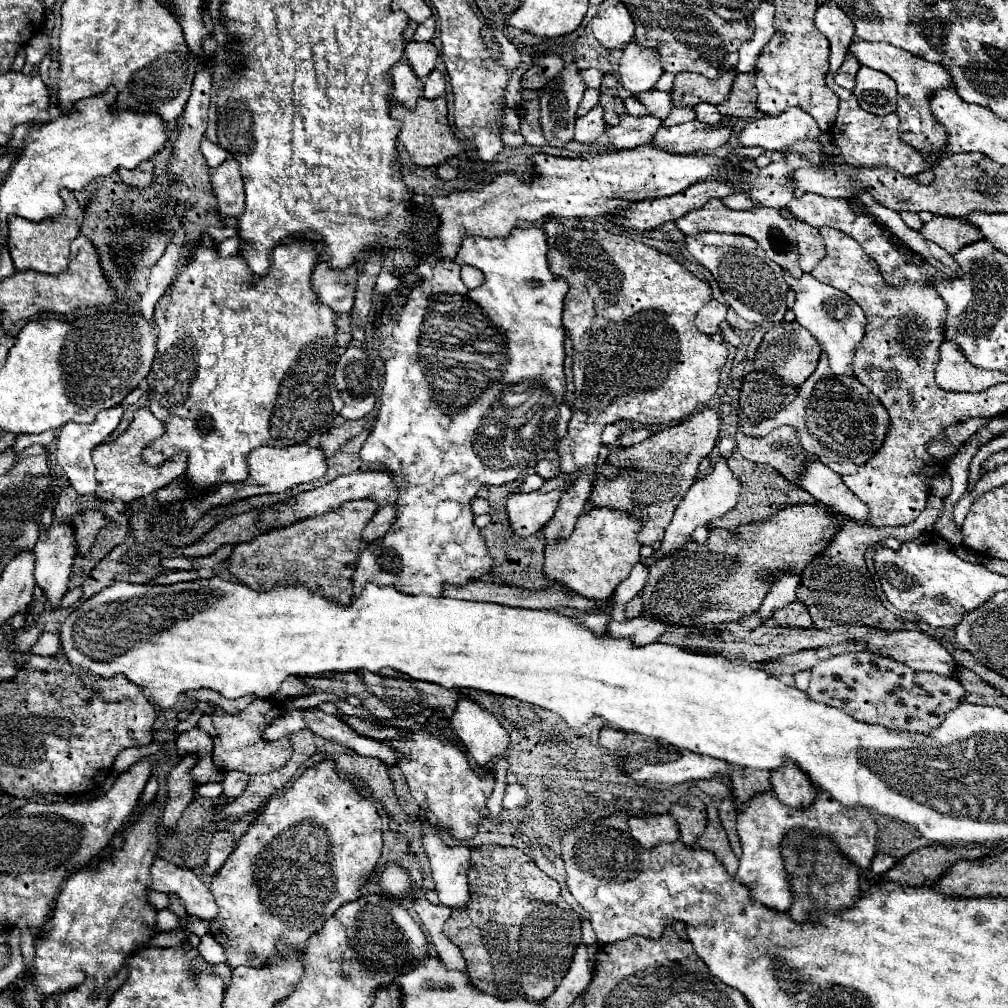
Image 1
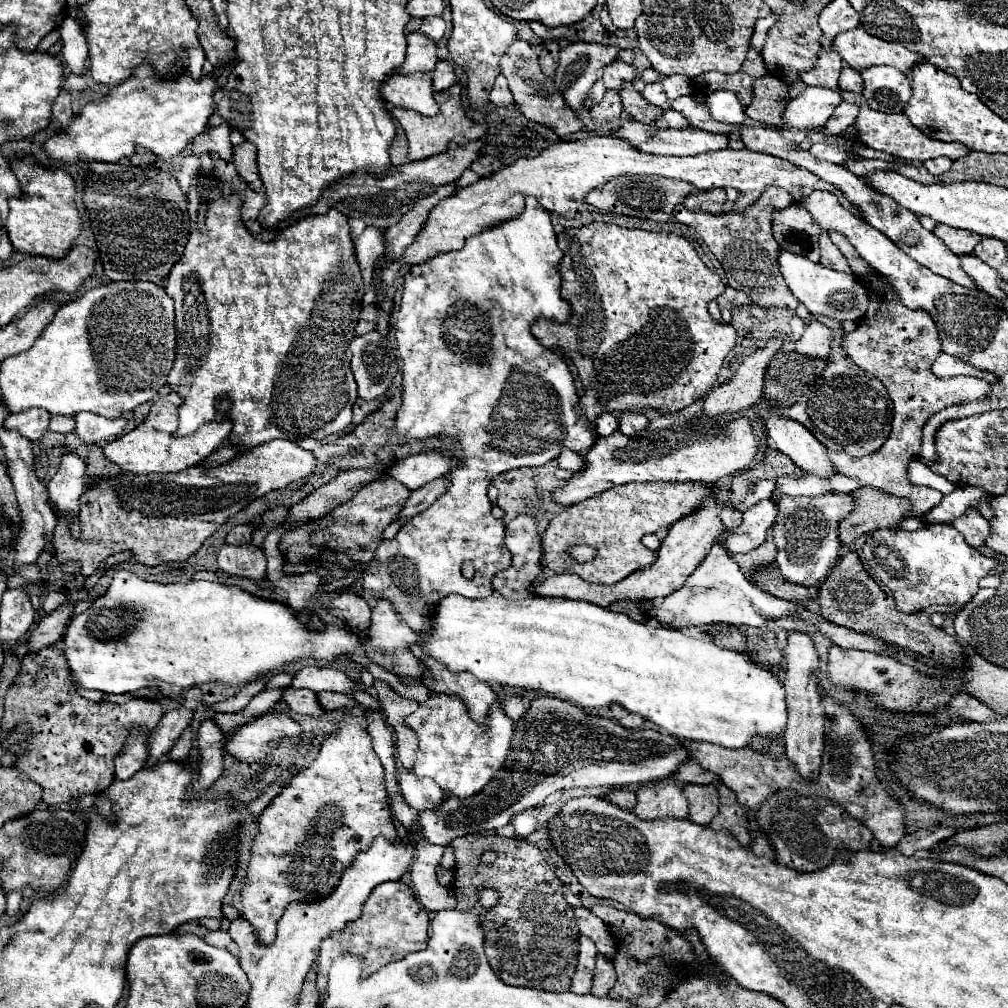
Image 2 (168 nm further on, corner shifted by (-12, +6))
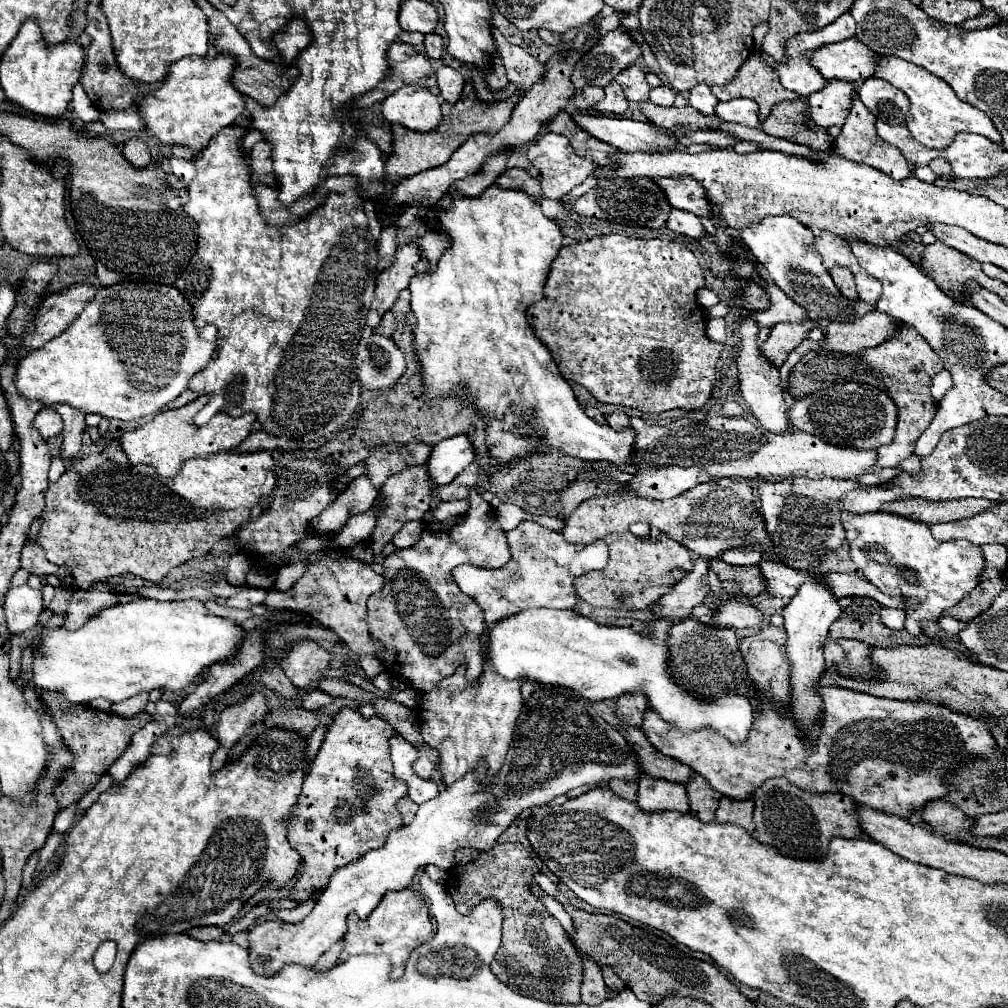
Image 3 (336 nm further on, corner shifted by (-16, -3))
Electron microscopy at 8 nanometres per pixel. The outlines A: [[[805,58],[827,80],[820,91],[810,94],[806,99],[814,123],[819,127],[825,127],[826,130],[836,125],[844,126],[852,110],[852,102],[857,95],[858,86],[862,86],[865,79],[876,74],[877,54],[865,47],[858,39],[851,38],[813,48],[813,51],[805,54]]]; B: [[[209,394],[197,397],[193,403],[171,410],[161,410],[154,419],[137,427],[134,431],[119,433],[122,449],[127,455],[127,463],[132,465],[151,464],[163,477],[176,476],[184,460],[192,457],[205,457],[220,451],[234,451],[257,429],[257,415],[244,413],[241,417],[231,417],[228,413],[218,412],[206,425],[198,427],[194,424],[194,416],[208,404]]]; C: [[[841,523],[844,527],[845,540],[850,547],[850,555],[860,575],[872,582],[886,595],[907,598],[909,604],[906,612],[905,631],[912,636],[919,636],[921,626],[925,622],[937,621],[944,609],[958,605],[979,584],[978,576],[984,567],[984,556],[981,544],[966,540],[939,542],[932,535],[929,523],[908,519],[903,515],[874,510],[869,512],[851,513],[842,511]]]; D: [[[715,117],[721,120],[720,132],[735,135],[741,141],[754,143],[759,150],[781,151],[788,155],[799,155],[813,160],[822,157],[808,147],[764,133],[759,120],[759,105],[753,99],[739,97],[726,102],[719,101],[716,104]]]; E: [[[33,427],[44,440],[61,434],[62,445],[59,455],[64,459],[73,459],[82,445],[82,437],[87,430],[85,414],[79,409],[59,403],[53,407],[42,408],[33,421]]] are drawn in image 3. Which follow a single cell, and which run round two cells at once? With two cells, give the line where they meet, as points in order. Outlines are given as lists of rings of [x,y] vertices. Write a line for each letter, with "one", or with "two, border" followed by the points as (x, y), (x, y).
A: two, border (827, 80), (831, 78), (852, 79), (858, 85)
B: one
C: one
D: two, border (721, 121), (741, 124), (760, 127)
E: two, border (53, 407), (62, 420), (61, 433)

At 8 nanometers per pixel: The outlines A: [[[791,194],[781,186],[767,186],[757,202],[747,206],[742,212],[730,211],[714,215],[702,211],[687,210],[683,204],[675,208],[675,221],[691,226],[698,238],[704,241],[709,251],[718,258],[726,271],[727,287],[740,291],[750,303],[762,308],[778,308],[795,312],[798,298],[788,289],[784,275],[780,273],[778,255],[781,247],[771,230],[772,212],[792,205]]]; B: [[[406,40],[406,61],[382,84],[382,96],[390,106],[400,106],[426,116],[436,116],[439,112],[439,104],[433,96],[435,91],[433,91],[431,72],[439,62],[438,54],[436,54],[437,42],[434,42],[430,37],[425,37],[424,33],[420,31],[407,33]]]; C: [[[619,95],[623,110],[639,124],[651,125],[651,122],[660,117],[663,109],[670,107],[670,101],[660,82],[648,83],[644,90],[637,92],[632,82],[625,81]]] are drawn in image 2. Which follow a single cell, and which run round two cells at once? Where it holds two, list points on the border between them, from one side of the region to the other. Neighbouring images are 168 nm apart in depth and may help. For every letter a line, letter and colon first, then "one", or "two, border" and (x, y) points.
A: one
B: two, border (395, 73), (413, 73), (430, 73)
C: two, border (640, 92), (647, 101), (662, 109)

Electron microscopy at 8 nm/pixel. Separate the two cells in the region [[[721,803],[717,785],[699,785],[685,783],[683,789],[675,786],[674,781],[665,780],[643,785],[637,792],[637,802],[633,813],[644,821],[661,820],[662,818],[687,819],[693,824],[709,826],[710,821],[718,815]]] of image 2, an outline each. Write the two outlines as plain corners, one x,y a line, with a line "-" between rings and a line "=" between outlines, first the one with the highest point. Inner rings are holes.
665,780
643,785
637,792
637,802
633,813
644,821
662,818
687,819
689,806
682,789
674,781
=
685,783
682,793
687,798
689,815
687,820
700,826
709,826
718,815
721,803
717,785
699,785

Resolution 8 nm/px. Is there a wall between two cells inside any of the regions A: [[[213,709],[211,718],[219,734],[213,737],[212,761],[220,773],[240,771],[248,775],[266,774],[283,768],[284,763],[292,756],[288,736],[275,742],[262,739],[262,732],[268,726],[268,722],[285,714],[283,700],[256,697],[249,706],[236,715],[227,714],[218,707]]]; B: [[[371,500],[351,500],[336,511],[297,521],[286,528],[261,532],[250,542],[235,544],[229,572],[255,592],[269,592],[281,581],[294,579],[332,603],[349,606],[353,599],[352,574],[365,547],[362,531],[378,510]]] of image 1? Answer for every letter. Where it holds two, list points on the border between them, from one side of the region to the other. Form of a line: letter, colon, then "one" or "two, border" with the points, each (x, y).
A: one
B: one

